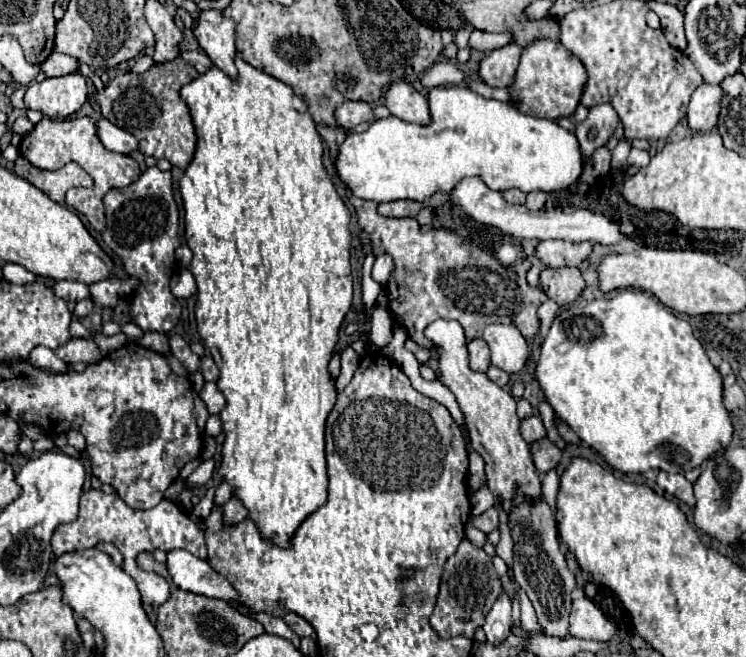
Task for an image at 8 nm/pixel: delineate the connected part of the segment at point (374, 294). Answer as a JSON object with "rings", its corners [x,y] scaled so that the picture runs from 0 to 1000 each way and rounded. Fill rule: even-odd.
{"rings":[[[497,384],[489,390],[485,409],[485,458],[489,470],[499,469],[504,463],[504,455],[512,441],[512,435],[504,431],[497,422],[503,388]]]}

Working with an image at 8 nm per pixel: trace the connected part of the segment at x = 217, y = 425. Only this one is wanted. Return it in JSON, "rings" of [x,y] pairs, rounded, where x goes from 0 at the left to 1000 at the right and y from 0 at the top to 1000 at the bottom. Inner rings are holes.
{"rings":[[[282,632],[276,647],[276,661],[284,665],[294,662],[298,658],[298,642],[294,632]]]}

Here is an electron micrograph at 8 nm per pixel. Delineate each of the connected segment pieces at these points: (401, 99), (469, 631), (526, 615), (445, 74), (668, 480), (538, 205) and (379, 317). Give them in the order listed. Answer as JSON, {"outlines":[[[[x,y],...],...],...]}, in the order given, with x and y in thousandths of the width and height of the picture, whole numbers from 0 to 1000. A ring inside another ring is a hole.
{"outlines":[[[[525,126],[517,139],[517,163],[528,178],[544,187],[576,187],[574,151],[566,142],[560,142],[550,126]]],[[[622,820],[614,830],[614,839],[601,851],[590,887],[590,906],[582,924],[582,933],[576,939],[576,951],[584,957],[584,963],[595,973],[625,967],[635,970],[635,957],[649,948],[651,933],[657,930],[660,918],[673,903],[673,884],[660,860],[660,851],[649,842],[649,836],[635,833],[627,820]]],[[[697,900],[697,927],[700,927],[700,957],[710,967],[724,967],[724,948],[718,942],[718,930],[705,903]]],[[[598,90],[579,99],[563,120],[563,126],[574,135],[598,129],[598,126],[617,126],[617,123],[625,123],[625,114],[614,105],[614,99],[609,93],[598,93]]],[[[885,717],[879,732],[882,732],[882,741],[885,741],[887,747],[893,747],[893,750],[898,750],[901,756],[906,756],[906,760],[917,763],[920,769],[930,772],[933,760],[930,760],[930,750],[928,750],[928,735],[925,735],[917,723],[912,723],[912,720],[898,723],[898,720]]],[[[713,291],[708,294],[708,306],[705,306],[705,315],[713,318],[713,321],[721,321],[727,318],[732,309],[732,294],[729,291]]],[[[504,467],[499,476],[499,498],[496,498],[496,522],[507,531],[515,531],[525,519],[525,492],[528,486],[512,467]]]]}

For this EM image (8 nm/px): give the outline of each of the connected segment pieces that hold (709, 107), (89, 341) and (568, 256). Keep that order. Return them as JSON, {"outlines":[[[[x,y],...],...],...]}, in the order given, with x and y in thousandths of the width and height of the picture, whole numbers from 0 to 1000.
{"outlines":[[[[941,126],[925,151],[922,187],[928,199],[952,199],[962,187],[968,135],[962,129]]],[[[97,513],[91,522],[80,525],[75,531],[75,540],[80,546],[86,546],[91,556],[99,556],[99,553],[129,553],[137,546],[137,537],[134,537],[134,528],[129,525],[129,519],[123,513]]],[[[724,367],[716,388],[732,406],[775,406],[794,385],[794,370],[761,367]]]]}

